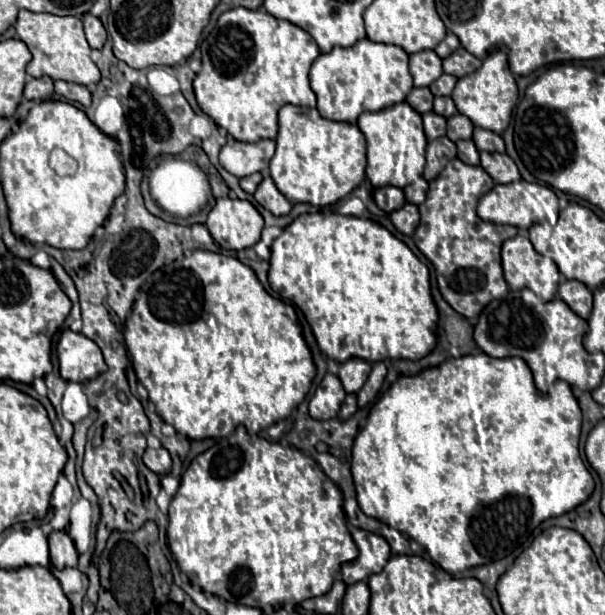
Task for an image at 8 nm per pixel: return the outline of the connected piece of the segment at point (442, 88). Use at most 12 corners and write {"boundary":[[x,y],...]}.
{"boundary":[[443,73],[429,85],[435,97],[451,95],[457,77]]}

